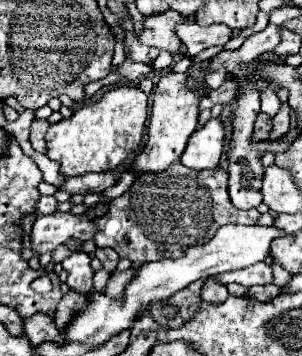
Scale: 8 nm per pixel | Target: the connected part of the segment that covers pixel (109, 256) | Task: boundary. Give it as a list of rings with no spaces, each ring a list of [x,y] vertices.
[[[97,248],[97,250],[95,250],[95,256],[101,260],[101,264],[103,264],[103,268],[105,268],[107,272],[113,272],[113,270],[117,268],[119,256],[117,256],[117,252],[115,252],[113,248]]]

